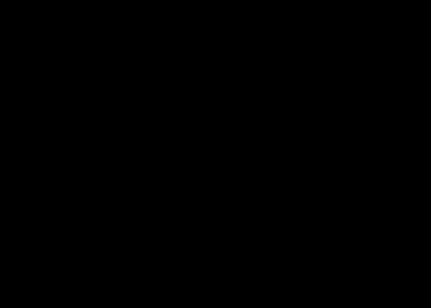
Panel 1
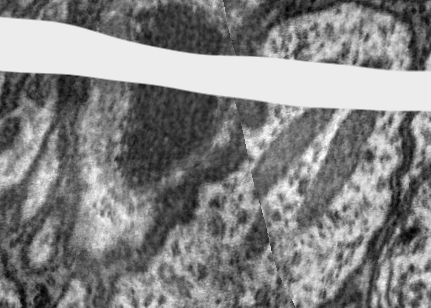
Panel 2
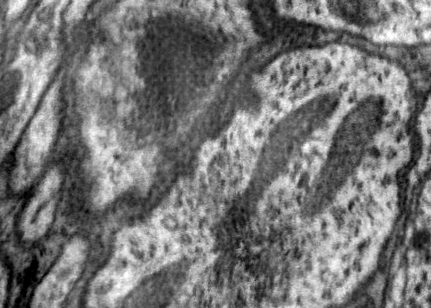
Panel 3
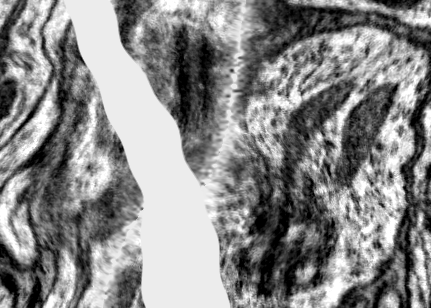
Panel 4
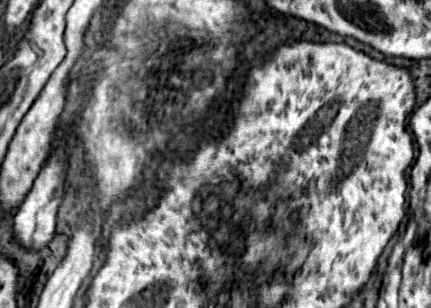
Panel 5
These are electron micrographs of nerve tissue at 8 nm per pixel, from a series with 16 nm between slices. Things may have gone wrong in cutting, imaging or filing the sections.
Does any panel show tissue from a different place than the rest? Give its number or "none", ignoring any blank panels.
none

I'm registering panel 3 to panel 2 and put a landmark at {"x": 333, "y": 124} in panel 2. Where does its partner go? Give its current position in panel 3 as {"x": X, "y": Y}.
{"x": 333, "y": 118}

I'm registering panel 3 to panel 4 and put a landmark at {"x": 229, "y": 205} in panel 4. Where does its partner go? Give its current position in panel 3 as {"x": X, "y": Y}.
{"x": 190, "y": 223}

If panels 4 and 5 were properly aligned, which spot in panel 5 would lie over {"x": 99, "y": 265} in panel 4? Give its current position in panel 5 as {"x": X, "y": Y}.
{"x": 121, "y": 248}

